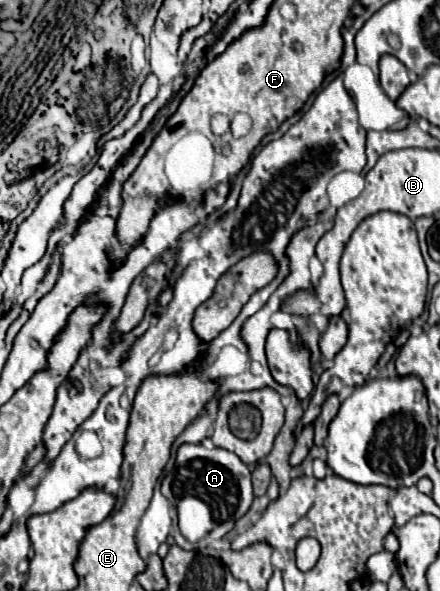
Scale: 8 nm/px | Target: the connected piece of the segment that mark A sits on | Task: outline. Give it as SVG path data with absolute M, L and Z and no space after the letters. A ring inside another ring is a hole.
M183 444L177 450L177 464L175 470L169 472L163 482L161 482L161 492L173 502L177 504L177 500L181 500L183 496L195 496L199 500L203 500L213 516L215 528L197 544L191 544L189 540L183 538L183 534L179 532L177 524L173 526L173 536L175 542L185 548L185 550L197 550L199 546L209 546L213 540L219 540L223 536L227 536L235 522L245 516L245 512L251 508L253 504L253 488L251 488L251 472L249 468L239 460L237 454L223 450L223 448L213 448L207 450L203 444Z

